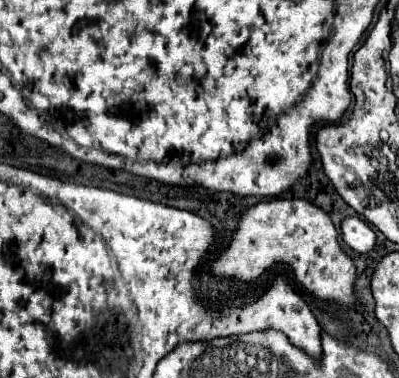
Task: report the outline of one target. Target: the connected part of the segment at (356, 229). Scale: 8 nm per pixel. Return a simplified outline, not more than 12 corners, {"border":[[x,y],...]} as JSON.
{"border":[[359,218],[343,220],[343,240],[355,252],[375,246],[375,232]]}

